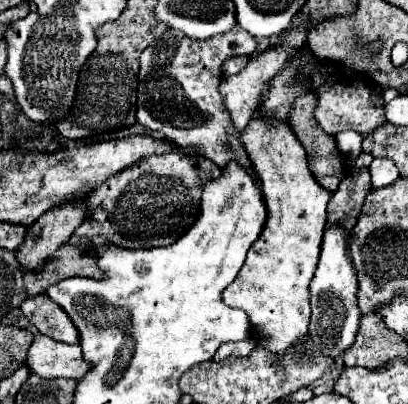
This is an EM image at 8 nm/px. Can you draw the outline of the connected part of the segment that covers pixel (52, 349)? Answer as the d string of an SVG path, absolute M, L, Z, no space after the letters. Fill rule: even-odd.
M44 334L34 338L26 364L42 378L80 378L90 370L80 344L64 344Z

